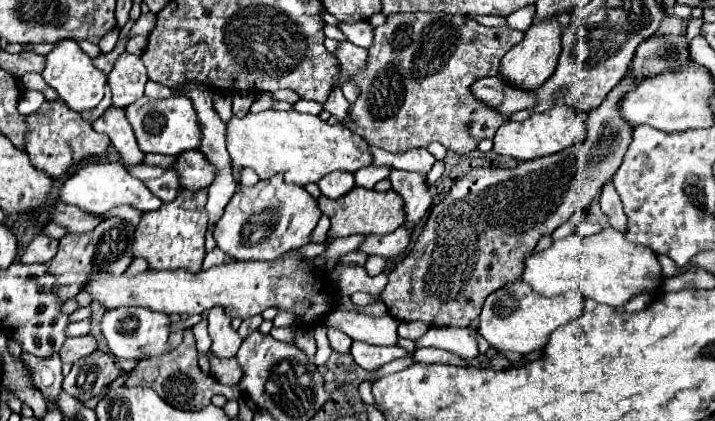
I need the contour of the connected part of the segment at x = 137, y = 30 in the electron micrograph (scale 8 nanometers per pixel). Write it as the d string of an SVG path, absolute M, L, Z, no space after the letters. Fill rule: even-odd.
M151 13L141 15L141 17L133 23L133 27L131 28L131 31L129 31L127 38L129 39L129 37L132 37L133 35L149 36L156 25L156 20L155 15L151 15Z

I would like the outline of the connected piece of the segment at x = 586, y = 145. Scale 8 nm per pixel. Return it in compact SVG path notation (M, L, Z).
M623 77L623 81L607 95L607 101L601 103L595 111L591 111L591 113L587 115L587 135L585 135L585 139L583 139L579 145L573 145L573 147L569 147L569 149L563 149L563 151L559 151L559 153L555 153L555 155L547 155L547 157L539 157L539 159L533 159L533 161L517 163L517 165L511 167L511 169L475 167L475 169L471 169L467 175L463 175L461 179L457 179L457 181L453 183L451 191L431 209L429 219L427 219L427 225L423 227L419 239L413 243L413 247L409 249L409 253L399 261L399 265L395 267L395 271L389 273L389 283L385 285L385 289L383 289L383 293L381 293L381 301L387 305L389 315L393 315L393 317L399 319L399 321L421 321L421 323L425 323L425 325L429 325L429 327L469 327L473 321L477 321L477 319L479 319L479 313L481 313L481 307L483 307L483 303L485 303L485 299L487 299L495 289L505 287L507 283L513 283L513 281L517 281L517 279L521 277L521 271L523 271L523 257L527 257L527 255L535 249L537 241L539 241L543 235L551 235L551 233L553 233L559 225L563 225L571 215L575 215L577 211L585 209L585 207L591 203L591 199L597 197L597 193L601 191L601 187L603 187L607 181L611 181L611 177L613 177L615 171L619 169L619 165L621 165L621 161L623 161L623 155L625 155L625 151L627 151L627 147L629 147L629 143L631 143L631 131L633 131L633 127L627 125L627 123L621 119L621 115L619 115L619 111L617 111L617 105L619 105L619 99L621 99L627 91L631 91L635 85L637 85L637 79L633 79L633 77Z

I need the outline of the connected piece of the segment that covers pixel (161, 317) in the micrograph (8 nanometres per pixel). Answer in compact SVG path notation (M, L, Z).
M109 309L101 319L101 333L107 339L113 355L123 359L145 359L169 351L169 323L171 321L165 313L157 313L151 309Z

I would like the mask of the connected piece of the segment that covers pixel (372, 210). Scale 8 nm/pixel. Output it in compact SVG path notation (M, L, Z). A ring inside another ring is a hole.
M353 187L349 195L343 195L343 199L327 199L325 195L319 197L319 209L331 219L331 237L347 237L347 235L385 235L395 231L399 225L405 223L403 215L403 199L395 191L385 191L377 193L373 189L363 189L363 187Z

